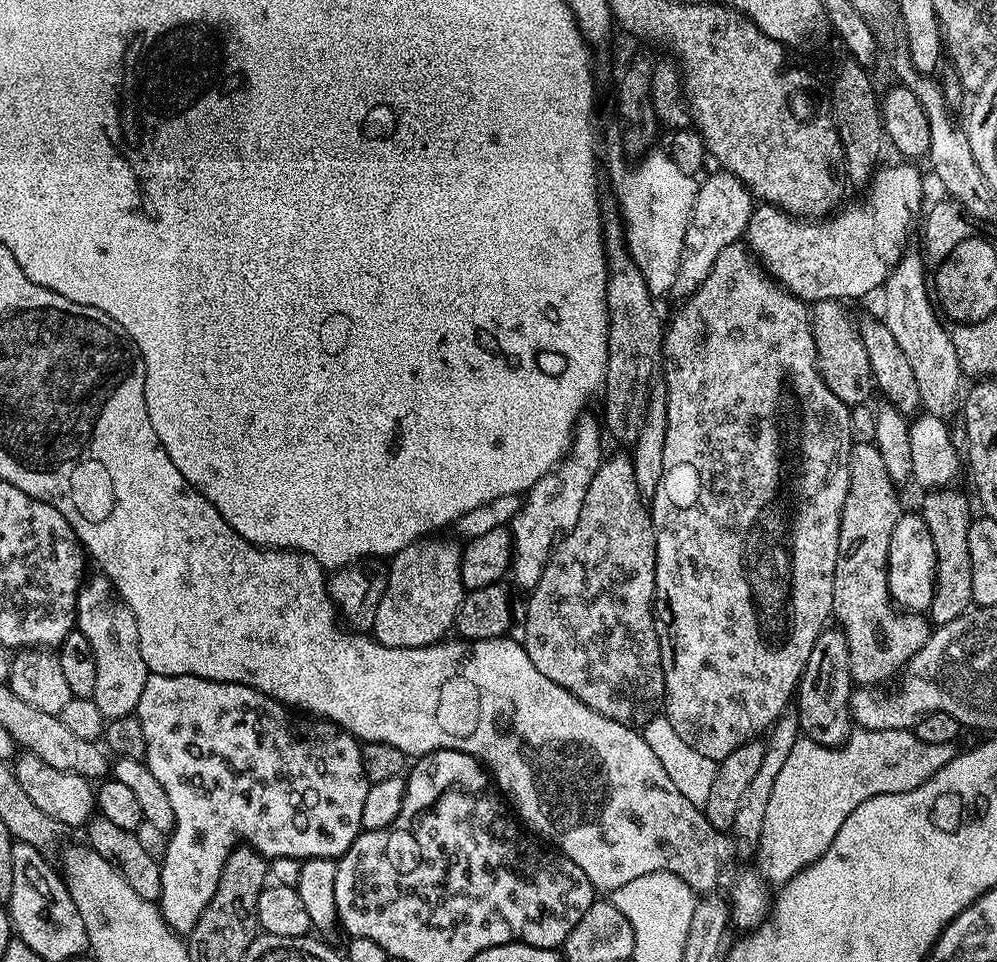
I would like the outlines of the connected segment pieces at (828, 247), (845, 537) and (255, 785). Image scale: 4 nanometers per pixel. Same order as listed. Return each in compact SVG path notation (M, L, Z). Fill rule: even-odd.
M900 163L904 164L892 164L884 169L881 167L875 173L870 184L872 193L868 196L868 202L861 208L845 207L839 214L823 222L805 222L803 219L793 218L772 204L761 203L753 207L746 233L748 251L753 257L758 258L771 279L775 280L784 291L791 292L798 300L840 302L845 299L843 296L864 296L875 288L877 291L905 251L904 239L908 236L908 223L912 220L912 212L908 208L914 207L920 200L919 170L912 165L915 163Z
M857 443L848 457L848 493L840 511L840 537L838 538L838 562L834 570L834 602L832 611L840 619L839 631L848 643L848 665L852 679L857 685L880 684L892 675L908 667L909 662L922 650L930 635L930 624L923 615L894 606L888 592L888 551L890 534L902 515L900 496L896 493L897 481L890 478L882 454L878 454L875 443Z
M149 675L146 686L142 690L142 698L138 702L136 717L142 722L142 731L146 733L146 763L148 768L158 778L162 790L170 797L170 810L176 819L176 825L168 837L166 854L160 865L162 874L162 890L158 907L164 915L164 920L170 925L173 932L187 934L194 930L202 910L214 898L214 890L218 886L218 878L226 858L233 848L243 842L249 848L255 848L265 858L280 857L282 859L296 859L301 862L314 858L326 858L331 860L343 856L344 852L362 829L362 806L366 802L369 782L366 778L366 770L362 770L362 754L360 753L361 741L351 736L343 728L332 724L323 718L304 718L308 720L296 720L292 724L289 709L269 696L255 692L253 688L247 688L239 682L225 682L222 680L207 680L197 676L154 676Z

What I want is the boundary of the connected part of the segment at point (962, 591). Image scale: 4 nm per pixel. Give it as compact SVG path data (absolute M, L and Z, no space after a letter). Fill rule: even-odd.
M945 486L928 490L924 495L922 515L930 530L930 538L934 538L934 554L936 555L936 593L932 599L930 620L933 625L948 624L973 607L972 587L974 586L974 570L970 562L970 526L974 519L973 501L955 492L955 487Z

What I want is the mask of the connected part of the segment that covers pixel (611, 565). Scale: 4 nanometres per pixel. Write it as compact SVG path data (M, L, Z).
M612 456L603 461L599 470L590 482L590 490L586 490L586 498L582 502L582 514L578 514L578 522L574 522L571 530L552 549L552 556L542 570L542 578L538 578L536 585L527 593L528 609L524 612L524 636L522 643L530 662L538 666L538 674L546 674L550 682L565 688L574 694L590 710L610 718L627 728L643 730L661 711L664 703L664 671L660 661L660 638L656 634L656 618L654 615L654 601L656 599L656 528L652 525L652 513L649 505L638 490L635 481L635 468L632 456Z

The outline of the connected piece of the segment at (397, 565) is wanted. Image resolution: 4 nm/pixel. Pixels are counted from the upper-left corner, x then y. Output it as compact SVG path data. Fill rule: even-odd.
M436 538L417 539L416 543L406 546L401 552L391 557L388 564L386 594L382 594L382 602L378 602L374 626L370 629L371 635L382 646L425 648L427 644L441 643L453 631L456 615L466 595L460 573L462 548L459 543L456 545L452 540L432 539Z

